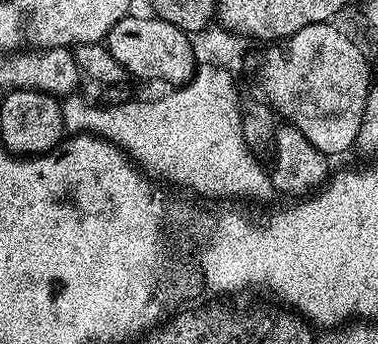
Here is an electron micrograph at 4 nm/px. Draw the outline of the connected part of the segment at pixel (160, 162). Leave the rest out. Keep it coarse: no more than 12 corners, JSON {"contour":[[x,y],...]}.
{"contour":[[228,68],[109,106],[60,103],[146,173],[201,196],[277,191],[245,144]]}

